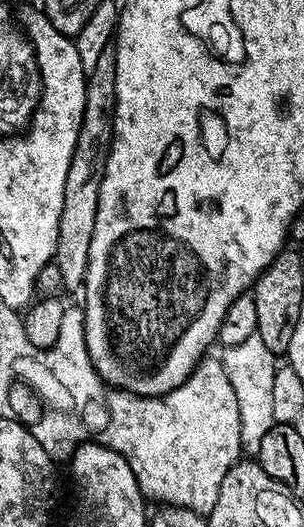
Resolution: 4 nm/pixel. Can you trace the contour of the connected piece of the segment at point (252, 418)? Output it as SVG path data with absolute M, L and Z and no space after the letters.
M260 336L247 338L245 342L225 348L221 354L224 369L235 388L235 396L239 403L240 444L242 451L249 456L255 456L262 446L263 437L276 423L272 413L272 387L277 369L277 356L264 345Z

